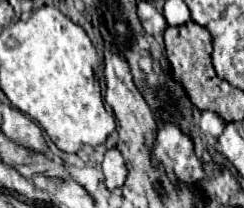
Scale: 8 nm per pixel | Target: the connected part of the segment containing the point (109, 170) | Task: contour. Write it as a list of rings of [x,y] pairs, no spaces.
[[[110,148],[104,154],[104,162],[102,162],[102,170],[104,170],[104,178],[106,178],[106,186],[110,190],[120,188],[126,182],[126,164],[122,154],[116,148]]]

